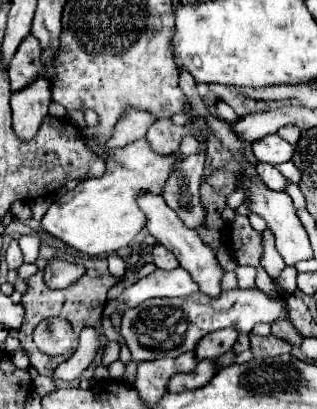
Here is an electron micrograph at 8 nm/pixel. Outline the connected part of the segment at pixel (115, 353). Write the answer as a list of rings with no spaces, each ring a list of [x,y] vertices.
[[[109,342],[109,344],[103,348],[101,364],[103,364],[103,366],[109,366],[109,364],[115,362],[117,358],[119,358],[119,344],[117,344],[117,342]]]

